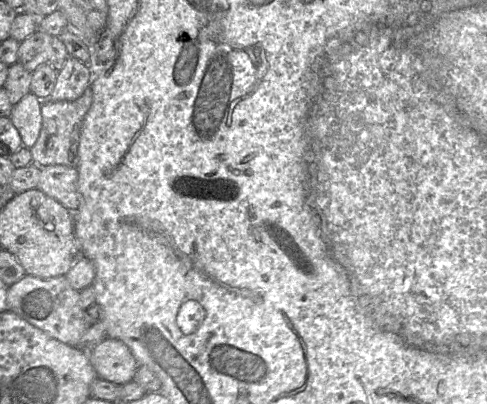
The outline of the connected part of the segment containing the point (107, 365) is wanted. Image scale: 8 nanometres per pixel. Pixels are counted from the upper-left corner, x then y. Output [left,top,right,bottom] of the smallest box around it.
[88,338,138,385]

